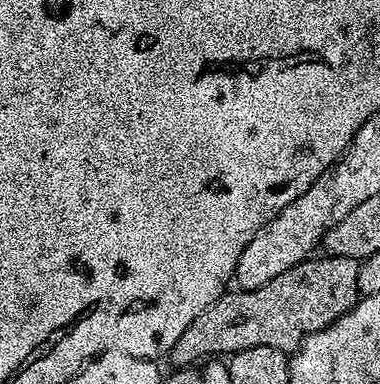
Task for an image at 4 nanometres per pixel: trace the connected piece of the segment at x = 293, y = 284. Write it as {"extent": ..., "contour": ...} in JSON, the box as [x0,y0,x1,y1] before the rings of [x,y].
{"extent":[167,256,359,368],"contour":[[[310,256],[304,262],[287,268],[287,272],[279,272],[279,276],[275,276],[275,280],[263,284],[263,288],[238,289],[237,294],[226,292],[222,298],[215,300],[215,304],[211,304],[211,308],[207,308],[207,312],[199,312],[199,316],[195,316],[195,320],[191,320],[187,332],[183,332],[183,336],[179,336],[179,340],[175,340],[175,348],[171,348],[167,355],[170,367],[189,368],[210,356],[232,356],[239,353],[240,350],[259,348],[260,346],[292,352],[300,348],[301,341],[308,334],[319,332],[330,326],[335,320],[339,320],[339,316],[346,314],[356,304],[359,297],[357,293],[358,259],[336,256],[317,257]]]}

